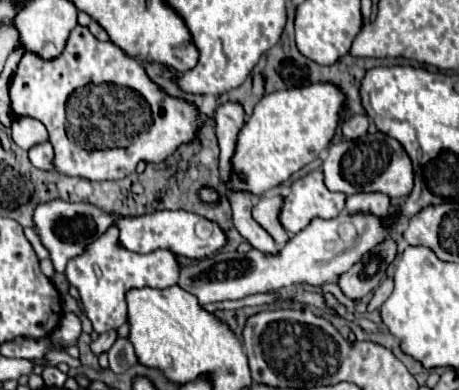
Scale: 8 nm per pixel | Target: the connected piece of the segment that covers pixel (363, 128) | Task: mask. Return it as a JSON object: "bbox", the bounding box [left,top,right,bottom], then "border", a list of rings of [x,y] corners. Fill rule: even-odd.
{"bbox":[342,115,368,139],"border":[[[352,115],[342,123],[344,139],[358,139],[368,131],[368,117],[366,115]]]}

